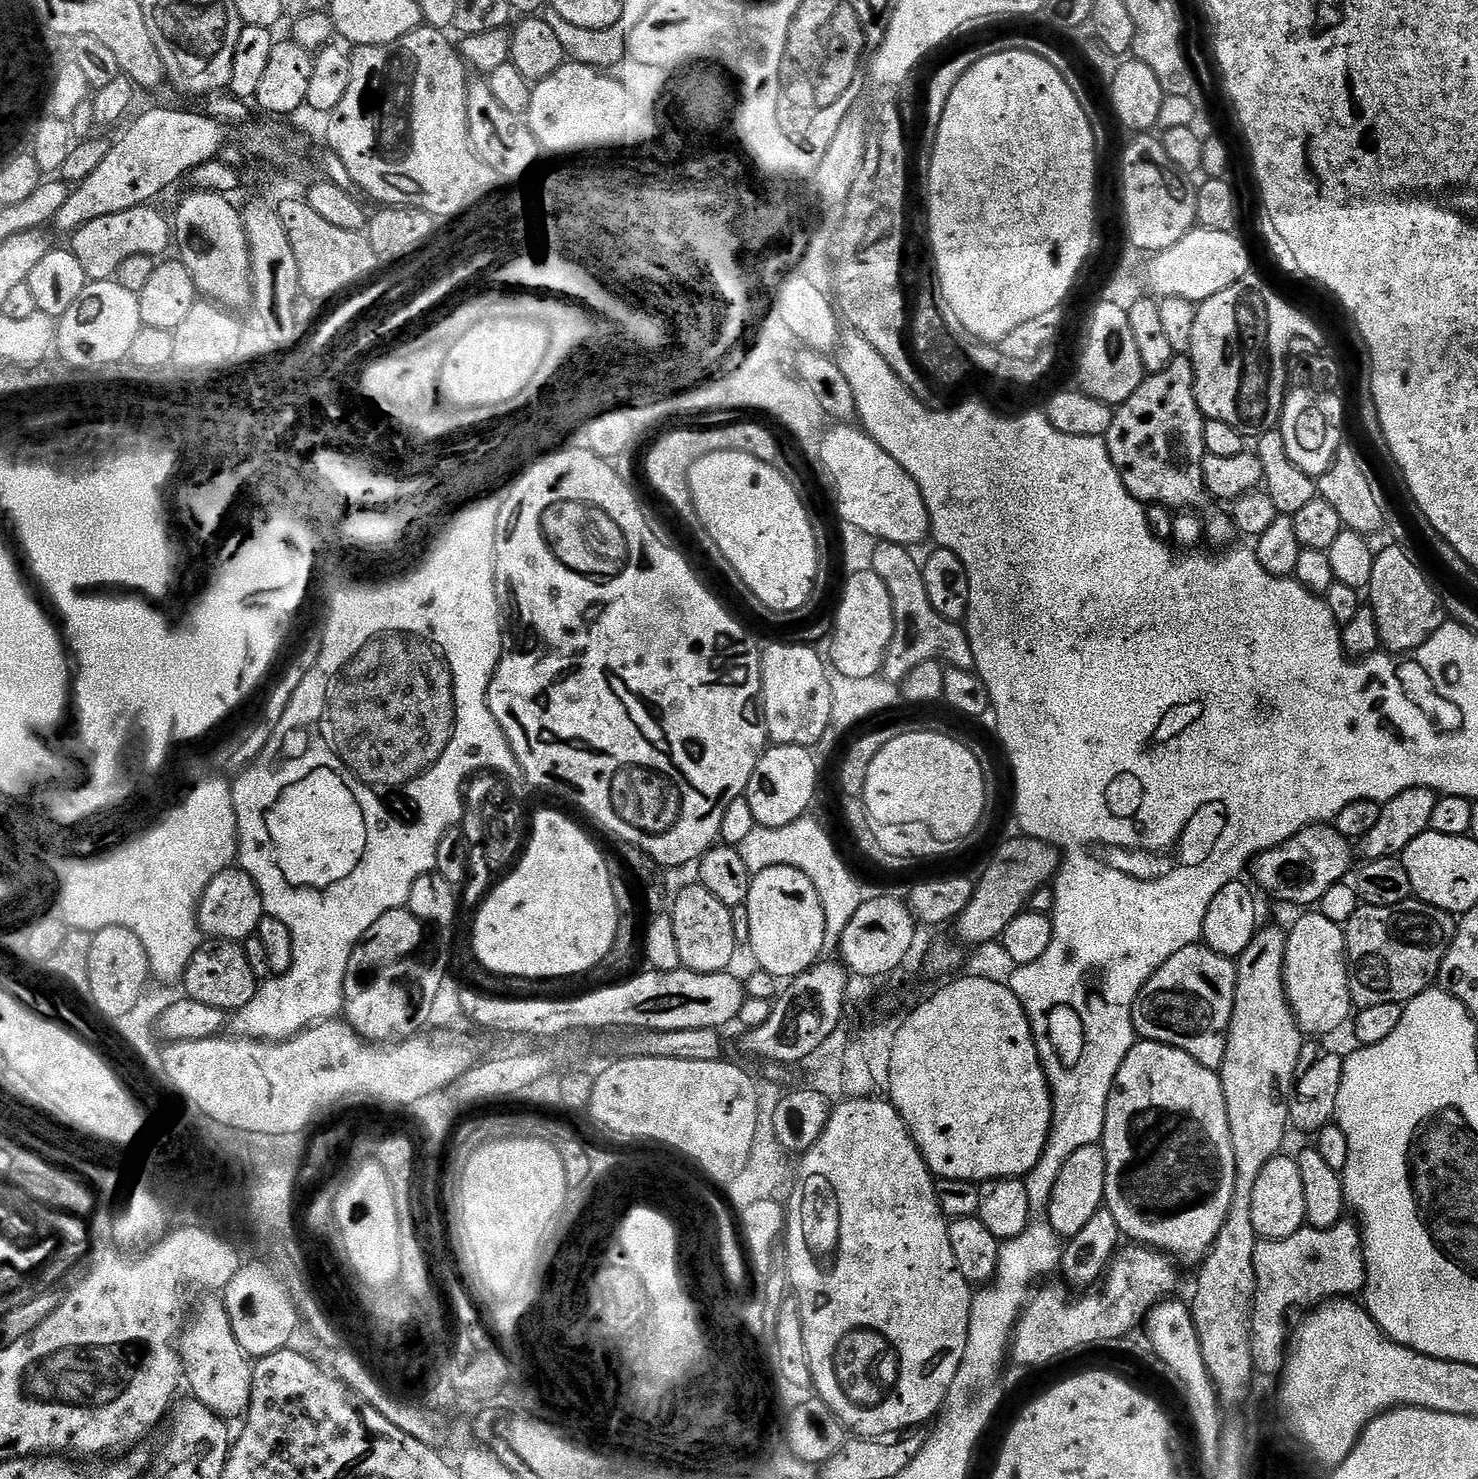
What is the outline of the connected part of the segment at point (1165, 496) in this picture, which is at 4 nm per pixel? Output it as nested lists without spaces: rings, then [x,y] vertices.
[[[1173,355],[1166,370],[1145,375],[1142,386],[1112,413],[1106,437],[1108,453],[1126,486],[1141,504],[1165,504],[1171,510],[1199,509],[1206,489],[1202,478],[1204,421],[1196,401],[1191,359]]]

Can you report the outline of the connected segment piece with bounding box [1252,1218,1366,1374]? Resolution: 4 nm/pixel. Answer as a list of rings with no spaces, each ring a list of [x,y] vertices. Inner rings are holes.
[[[1341,1219],[1339,1224],[1329,1228],[1305,1226],[1299,1228],[1294,1234],[1290,1234],[1290,1238],[1261,1239],[1254,1248],[1252,1328],[1255,1341],[1257,1338],[1262,1342],[1266,1335],[1270,1335],[1270,1362],[1259,1361],[1256,1366],[1259,1373],[1262,1371],[1276,1374],[1283,1367],[1288,1340],[1286,1313],[1294,1308],[1302,1310],[1323,1304],[1324,1301],[1333,1298],[1348,1298],[1363,1289],[1366,1277],[1360,1230],[1351,1219],[1349,1220]]]

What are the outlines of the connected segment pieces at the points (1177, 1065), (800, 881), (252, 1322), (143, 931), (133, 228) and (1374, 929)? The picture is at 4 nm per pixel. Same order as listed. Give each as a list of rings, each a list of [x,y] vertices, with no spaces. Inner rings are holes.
[[[1137,1039],[1131,1050],[1126,1054],[1124,1061],[1120,1063],[1120,1069],[1116,1071],[1116,1081],[1112,1084],[1112,1093],[1108,1095],[1102,1147],[1108,1167],[1104,1179],[1104,1204],[1112,1212],[1119,1231],[1125,1237],[1128,1235],[1132,1239],[1129,1241],[1165,1253],[1177,1261],[1195,1260],[1196,1262],[1208,1255],[1209,1248],[1215,1242],[1216,1235],[1222,1228],[1222,1224],[1226,1222],[1226,1216],[1230,1210],[1232,1195],[1234,1194],[1236,1172],[1234,1150],[1230,1138],[1230,1122],[1226,1114],[1226,1102],[1224,1101],[1224,1091],[1219,1075],[1213,1069],[1202,1066],[1190,1054],[1186,1054],[1174,1046],[1159,1044],[1153,1040]]]
[[[770,866],[766,870],[755,873],[752,877],[752,885],[748,891],[746,901],[747,908],[750,912],[750,934],[747,941],[747,947],[752,947],[752,956],[756,959],[755,967],[761,972],[775,976],[777,981],[788,982],[793,978],[801,976],[808,968],[817,963],[821,959],[824,944],[826,945],[826,918],[824,917],[824,907],[820,901],[818,890],[814,886],[814,882],[810,882],[810,878],[806,878],[806,874],[802,874],[802,870],[794,870],[790,866]]]
[[[245,1263],[222,1290],[222,1306],[228,1315],[230,1330],[238,1346],[249,1358],[269,1356],[289,1347],[291,1335],[298,1329],[298,1315],[287,1290],[263,1263]]]
[[[204,784],[204,788],[190,790],[183,798],[185,800],[180,805],[175,805],[171,809],[172,820],[166,820],[164,828],[160,828],[160,832],[152,832],[152,836],[147,836],[145,840],[140,840],[140,844],[128,844],[128,848],[120,848],[120,852],[116,852],[116,856],[109,854],[107,858],[92,854],[90,855],[89,864],[60,864],[55,868],[58,874],[58,882],[62,886],[60,908],[64,908],[65,924],[70,930],[76,931],[77,928],[78,931],[85,932],[85,934],[97,932],[106,926],[122,926],[126,930],[134,930],[134,934],[138,934],[138,938],[142,938],[142,946],[146,946],[146,954],[152,967],[151,975],[155,979],[157,976],[160,980],[176,980],[176,982],[183,981],[184,971],[188,969],[190,958],[194,958],[194,954],[202,943],[198,909],[206,886],[210,886],[210,882],[214,882],[214,878],[218,878],[218,874],[222,874],[227,868],[233,867],[238,860],[238,833],[236,830],[236,811],[232,801],[232,790],[225,790],[224,784]]]
[[[141,206],[131,208],[122,214],[110,214],[106,218],[94,218],[94,222],[86,222],[86,226],[77,228],[71,233],[70,251],[78,258],[78,262],[82,262],[82,270],[86,270],[89,281],[93,280],[110,280],[116,275],[117,269],[120,268],[122,262],[126,262],[126,258],[134,258],[135,256],[151,256],[160,258],[165,255],[168,244],[170,248],[170,224],[164,221],[164,216],[160,212],[155,212],[155,207]]]
[[[1409,898],[1394,906],[1357,907],[1344,928],[1348,952],[1348,979],[1357,1005],[1401,1006],[1433,987],[1440,964],[1456,937],[1458,924],[1453,913],[1443,912],[1421,900]]]

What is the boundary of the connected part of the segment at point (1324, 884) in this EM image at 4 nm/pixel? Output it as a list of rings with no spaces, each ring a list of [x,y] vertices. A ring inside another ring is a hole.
[[[1327,823],[1310,824],[1298,834],[1261,856],[1255,857],[1256,884],[1264,892],[1269,892],[1276,900],[1284,904],[1319,905],[1322,894],[1330,886],[1341,883],[1354,867],[1354,848],[1335,826]]]

